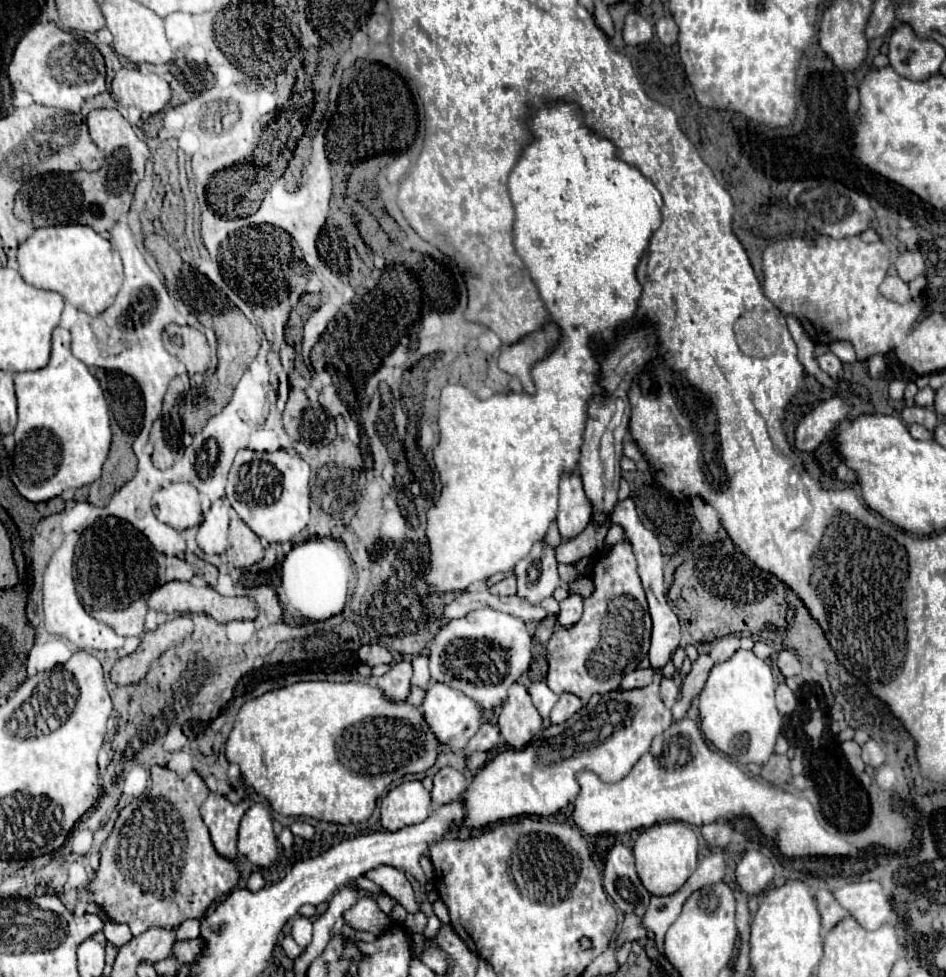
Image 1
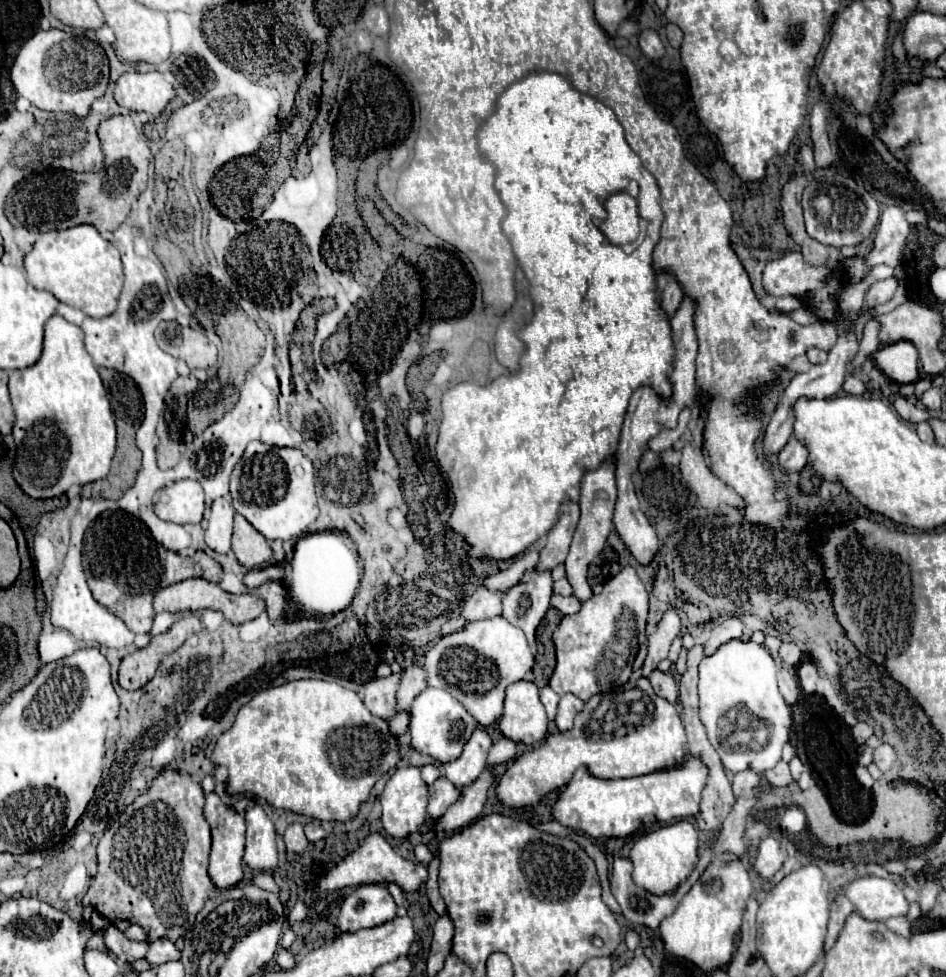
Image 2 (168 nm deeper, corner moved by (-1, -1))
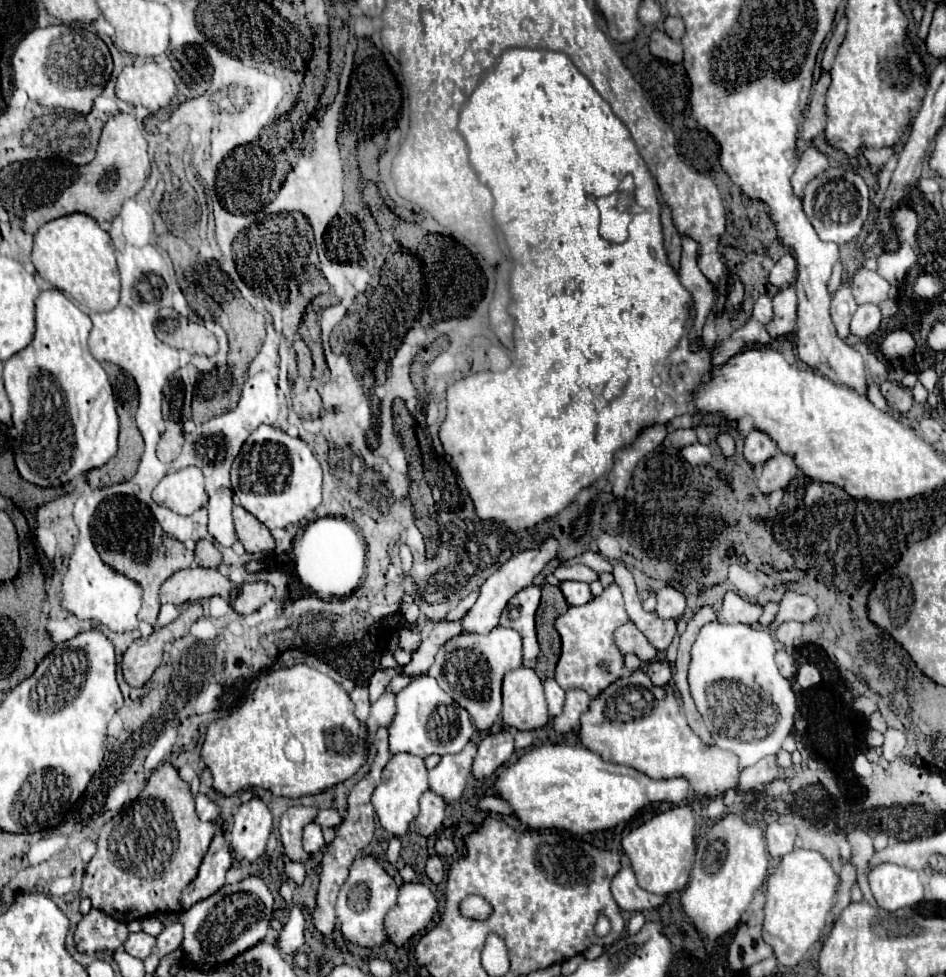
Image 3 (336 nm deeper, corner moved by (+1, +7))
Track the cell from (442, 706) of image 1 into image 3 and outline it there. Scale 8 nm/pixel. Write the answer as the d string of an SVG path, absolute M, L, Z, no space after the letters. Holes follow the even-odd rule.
M420 676L412 680L404 690L396 696L396 718L390 724L390 752L408 752L416 756L428 754L456 754L460 752L472 738L474 728L468 712L458 706L444 690L440 690L438 682L432 676Z

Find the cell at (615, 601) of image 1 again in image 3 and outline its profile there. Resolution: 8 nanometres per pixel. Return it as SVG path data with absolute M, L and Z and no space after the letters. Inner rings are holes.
M616 582L606 586L604 592L588 604L572 606L566 614L558 616L554 626L562 638L562 654L556 664L554 680L560 688L580 688L588 692L590 698L596 698L608 684L616 682L624 674L624 656L614 642L614 632L626 622L628 614L624 608L624 598Z

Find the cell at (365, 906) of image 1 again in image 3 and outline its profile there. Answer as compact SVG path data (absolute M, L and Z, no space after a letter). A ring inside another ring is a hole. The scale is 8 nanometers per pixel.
M372 856L356 860L350 866L350 876L342 884L336 902L336 916L340 920L344 938L358 946L380 946L386 938L382 920L386 912L396 904L396 896L398 896L398 886L394 878L388 876Z

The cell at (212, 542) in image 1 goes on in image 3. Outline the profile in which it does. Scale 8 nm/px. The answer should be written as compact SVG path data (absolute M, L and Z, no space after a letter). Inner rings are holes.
M222 488L212 492L208 512L210 512L208 532L222 546L232 546L236 542L236 532L232 524L232 490Z

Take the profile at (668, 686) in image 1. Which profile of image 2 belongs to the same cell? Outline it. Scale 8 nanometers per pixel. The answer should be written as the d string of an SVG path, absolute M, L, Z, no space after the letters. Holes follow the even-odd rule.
M654 670L654 672L648 676L648 680L652 682L652 688L656 690L658 696L662 696L662 698L666 698L668 702L676 704L676 700L678 700L678 686L676 686L672 674L664 674L664 672L660 672L660 670Z

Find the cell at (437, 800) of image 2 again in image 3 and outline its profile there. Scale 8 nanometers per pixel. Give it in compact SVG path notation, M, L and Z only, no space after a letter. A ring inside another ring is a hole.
M426 790L426 792L422 794L422 798L420 798L420 814L418 814L418 818L414 820L416 832L418 832L420 836L426 836L426 838L428 838L430 834L434 834L434 832L440 828L442 820L444 820L444 808L446 808L444 798L438 796L438 794L432 792L432 790Z

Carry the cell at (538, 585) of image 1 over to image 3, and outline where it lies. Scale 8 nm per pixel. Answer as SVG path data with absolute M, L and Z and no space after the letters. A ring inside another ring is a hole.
M528 586L520 590L514 598L510 598L506 610L502 612L500 626L510 626L522 634L524 642L524 662L536 660L538 656L538 642L534 630L534 614L540 604L540 586Z

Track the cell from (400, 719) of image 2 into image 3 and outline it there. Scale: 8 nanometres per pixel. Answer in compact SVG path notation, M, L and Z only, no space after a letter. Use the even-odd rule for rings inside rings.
M382 726L376 736L374 736L374 764L372 770L366 778L362 778L354 790L348 796L348 810L346 810L346 818L344 822L338 826L336 830L336 838L332 844L328 844L326 852L324 852L324 860L322 860L322 878L320 878L320 886L318 886L318 896L316 896L316 910L314 910L314 924L322 934L332 934L334 930L334 922L336 922L336 914L334 914L334 904L336 904L336 896L340 886L344 884L344 880L348 878L348 870L354 862L354 858L360 854L362 848L366 848L374 836L374 806L370 802L370 796L374 792L374 788L382 782L382 770L390 760L390 752L388 752L388 726Z

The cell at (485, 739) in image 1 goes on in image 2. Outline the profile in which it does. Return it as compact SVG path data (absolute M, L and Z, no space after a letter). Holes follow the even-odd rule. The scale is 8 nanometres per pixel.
M484 728L474 730L470 740L464 746L464 752L458 760L444 764L444 778L452 782L456 788L472 784L480 772L486 768L488 750L492 746L492 740Z

